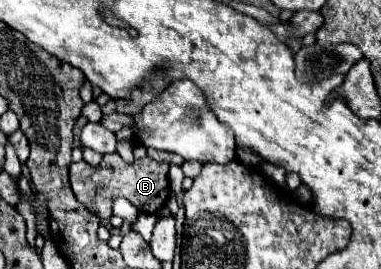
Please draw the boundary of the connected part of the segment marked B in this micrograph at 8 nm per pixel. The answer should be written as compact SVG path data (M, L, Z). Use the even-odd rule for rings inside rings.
M104 155L102 165L92 167L86 161L70 165L70 185L76 199L100 219L112 217L112 203L118 197L128 199L140 213L158 213L168 197L170 197L170 183L168 183L168 163L156 163L150 157L136 159L134 163L126 163L120 155Z

